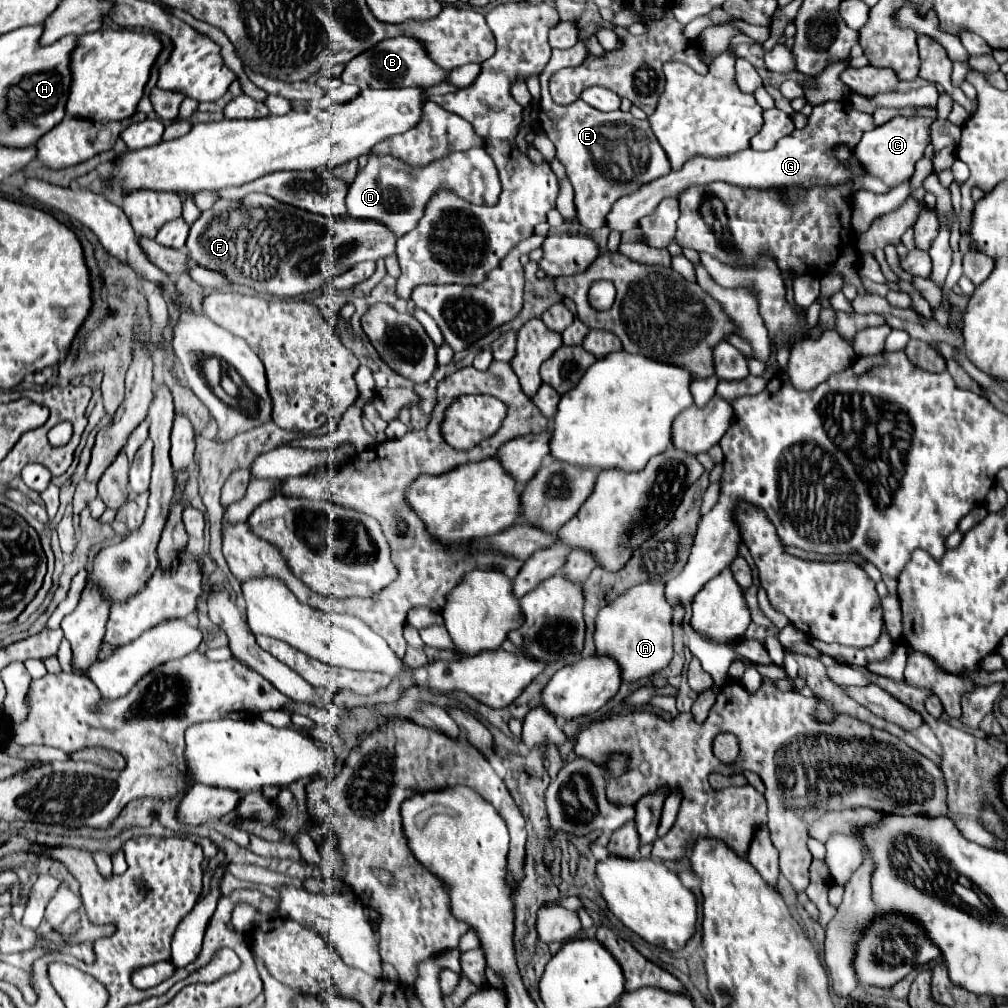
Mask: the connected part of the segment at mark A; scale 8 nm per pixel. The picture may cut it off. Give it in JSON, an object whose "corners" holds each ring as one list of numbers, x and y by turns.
{"corners":[[641,583,605,605,597,615,595,647,597,655,613,657,623,673,623,681,651,677,665,669,673,657,673,607,665,599,665,585]]}

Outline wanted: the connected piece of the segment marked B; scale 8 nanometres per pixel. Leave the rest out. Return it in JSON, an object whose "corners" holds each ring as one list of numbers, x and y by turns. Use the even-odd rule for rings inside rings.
{"corners":[[395,37,395,39,387,39,381,41,379,45,375,45,373,49,353,57,343,71,343,83,353,83,359,89,389,89,389,87,433,87,437,83,441,83,445,77,445,71,429,61,429,55,425,53,423,45,415,39,409,37]]}

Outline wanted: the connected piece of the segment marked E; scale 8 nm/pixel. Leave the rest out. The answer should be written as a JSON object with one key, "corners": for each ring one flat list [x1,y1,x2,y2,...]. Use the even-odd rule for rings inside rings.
{"corners":[[583,41,565,51,553,49,547,67,539,75,541,79,539,121,543,133,553,141,557,149,557,159,563,163,567,179,575,189,575,211,579,223,587,229,599,229,603,227,607,213,611,211,613,203,619,197,633,193,635,189,657,177,663,177,665,173,671,171,671,167,669,159,665,157,665,151,661,151,661,145,651,131,649,121,639,121,631,113,623,111,603,113,593,109,585,101,575,101,571,105,557,105,551,99,547,87,549,77,561,67,571,67,573,61,585,61,587,53,589,51],[603,171,619,171,619,181,613,179,611,175,605,177]]}

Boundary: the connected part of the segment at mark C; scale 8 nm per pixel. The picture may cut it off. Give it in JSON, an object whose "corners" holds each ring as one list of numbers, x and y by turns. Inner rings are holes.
{"corners":[[897,115,885,125,879,125,873,131,867,131,859,141,859,145,855,147,855,157,861,161,863,169,869,175,879,177,889,187,895,187,913,175,915,163,923,157,925,147,931,143,929,127,933,121,935,119,923,117,923,115,911,115,911,117]]}

